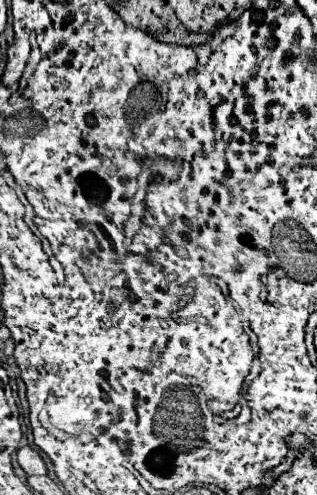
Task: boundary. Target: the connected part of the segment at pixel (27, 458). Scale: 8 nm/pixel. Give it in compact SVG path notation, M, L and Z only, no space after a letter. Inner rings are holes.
M28 445L20 447L18 453L16 453L16 461L28 475L48 473L48 461L44 459L40 449L34 449L34 447L28 447Z

